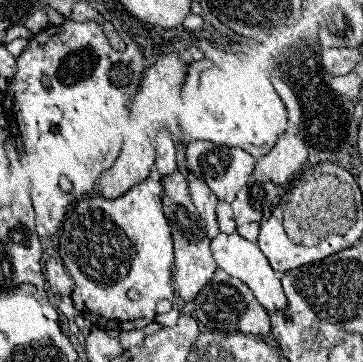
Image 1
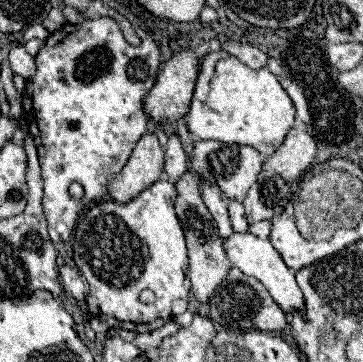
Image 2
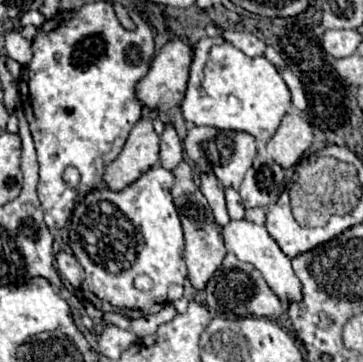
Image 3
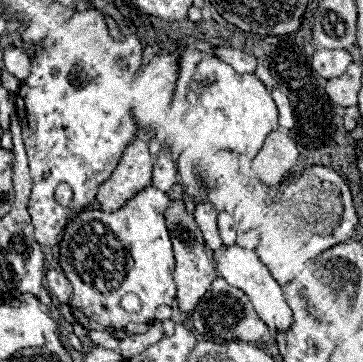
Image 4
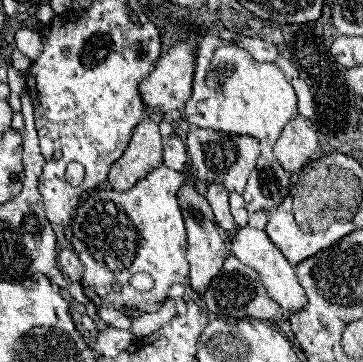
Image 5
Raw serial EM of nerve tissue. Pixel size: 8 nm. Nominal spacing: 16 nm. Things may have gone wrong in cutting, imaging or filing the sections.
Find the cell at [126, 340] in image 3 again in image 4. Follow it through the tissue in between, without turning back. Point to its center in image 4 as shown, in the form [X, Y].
[99, 361]

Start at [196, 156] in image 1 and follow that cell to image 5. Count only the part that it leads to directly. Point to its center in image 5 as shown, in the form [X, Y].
[224, 160]

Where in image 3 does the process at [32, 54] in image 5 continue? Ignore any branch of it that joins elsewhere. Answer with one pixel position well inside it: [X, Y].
[21, 50]

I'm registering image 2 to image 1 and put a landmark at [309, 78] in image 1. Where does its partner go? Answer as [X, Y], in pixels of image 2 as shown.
[315, 73]

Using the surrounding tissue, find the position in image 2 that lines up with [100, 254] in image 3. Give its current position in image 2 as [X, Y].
[104, 268]

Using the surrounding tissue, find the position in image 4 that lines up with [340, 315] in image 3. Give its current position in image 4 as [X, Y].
[328, 341]

